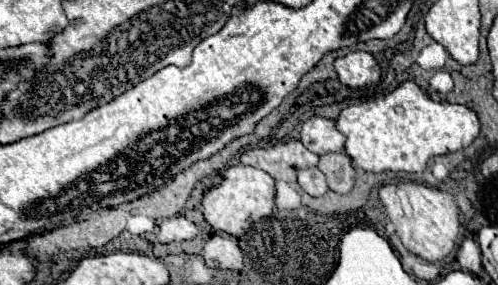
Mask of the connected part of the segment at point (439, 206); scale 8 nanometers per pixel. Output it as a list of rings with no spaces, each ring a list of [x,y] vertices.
[[[399,183],[383,185],[379,189],[379,199],[385,205],[391,223],[397,227],[401,243],[411,253],[435,263],[445,259],[453,251],[459,233],[459,209],[455,205],[453,195],[421,183]]]

